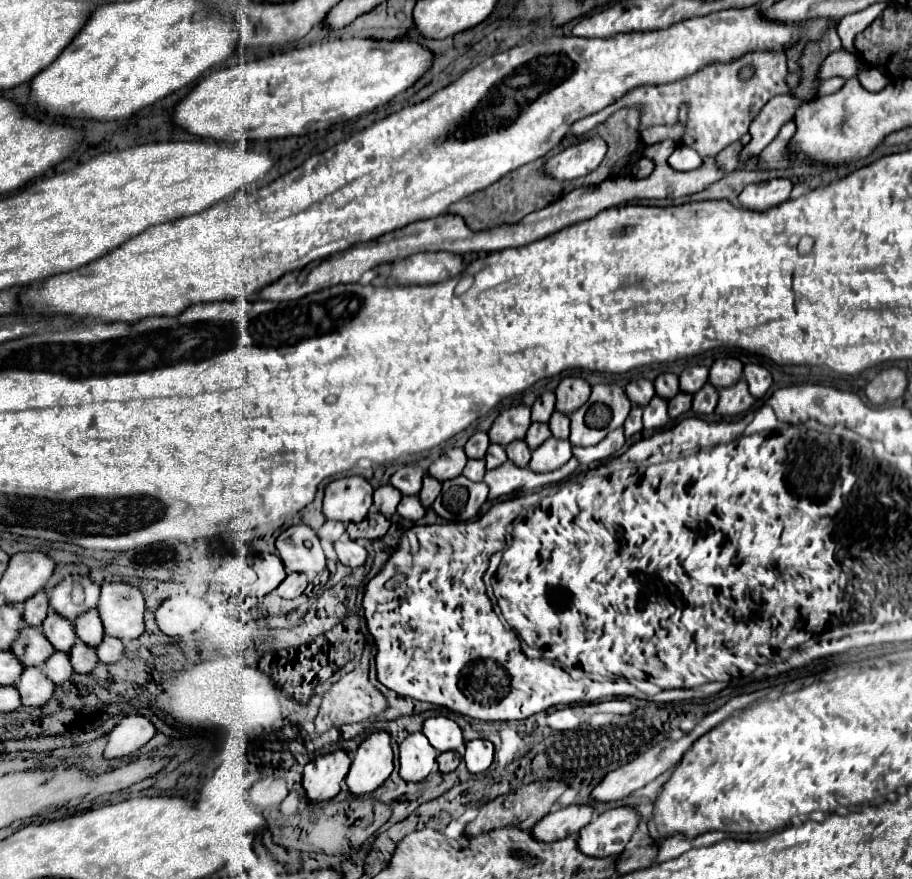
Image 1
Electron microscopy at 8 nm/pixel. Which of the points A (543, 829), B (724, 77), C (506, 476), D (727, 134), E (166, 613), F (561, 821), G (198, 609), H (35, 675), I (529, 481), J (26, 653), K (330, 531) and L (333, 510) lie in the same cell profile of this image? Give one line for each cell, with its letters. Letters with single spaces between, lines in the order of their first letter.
A F
B D
C I
E G
H
J
K
L

